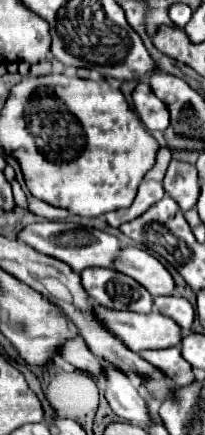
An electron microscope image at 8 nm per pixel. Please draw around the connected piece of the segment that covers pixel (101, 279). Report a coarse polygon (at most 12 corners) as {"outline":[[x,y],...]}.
{"outline":[[89,267],[81,285],[117,311],[149,313],[151,293],[115,269]]}

